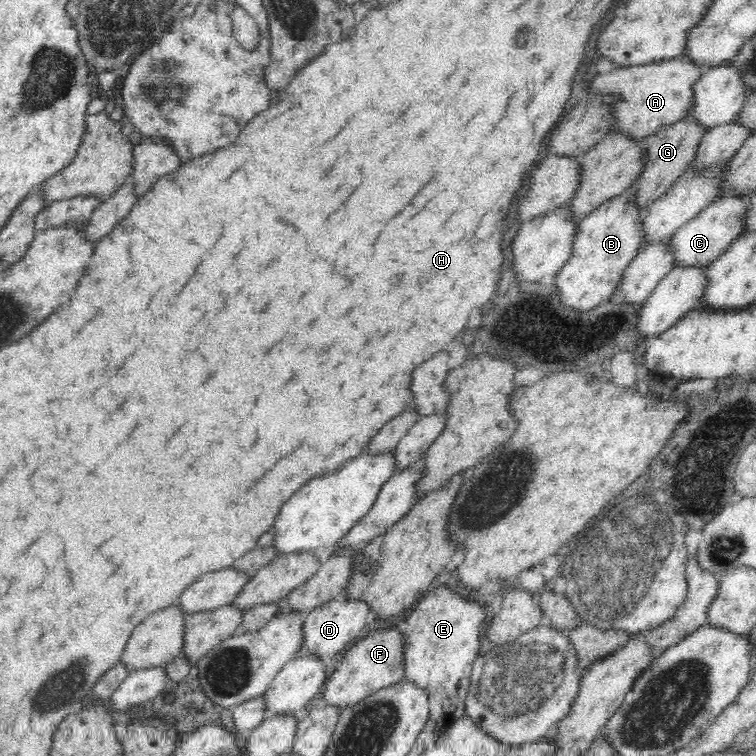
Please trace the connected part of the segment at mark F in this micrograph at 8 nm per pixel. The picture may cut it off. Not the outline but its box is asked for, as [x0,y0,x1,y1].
[322,627,403,709]

